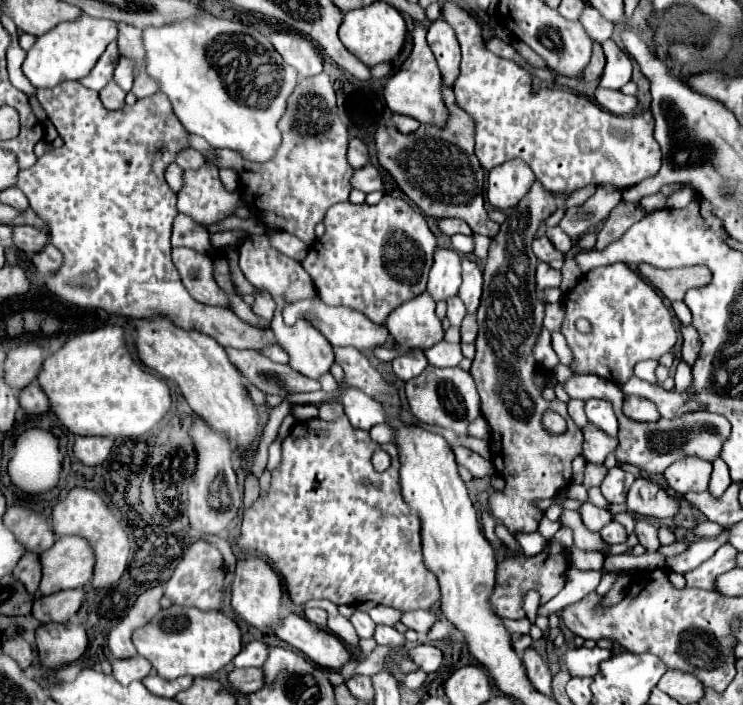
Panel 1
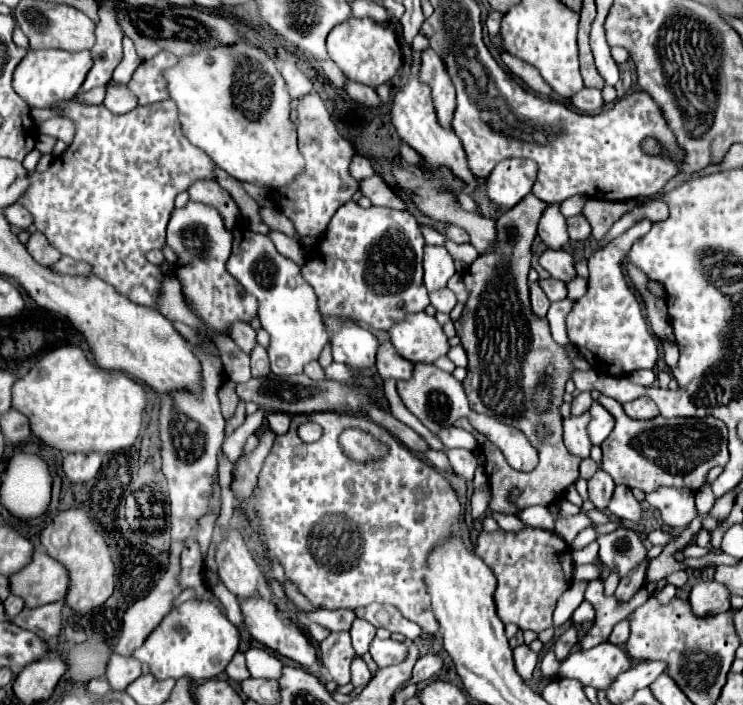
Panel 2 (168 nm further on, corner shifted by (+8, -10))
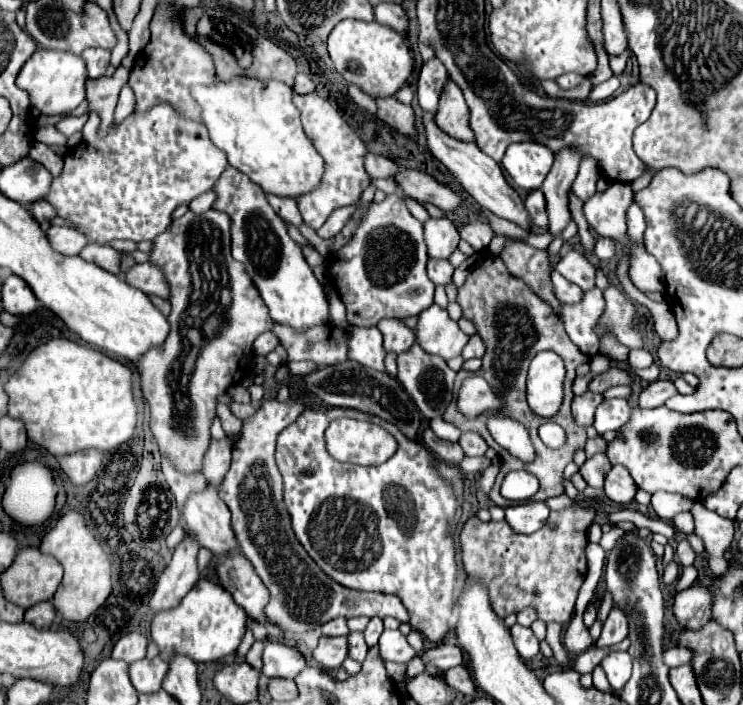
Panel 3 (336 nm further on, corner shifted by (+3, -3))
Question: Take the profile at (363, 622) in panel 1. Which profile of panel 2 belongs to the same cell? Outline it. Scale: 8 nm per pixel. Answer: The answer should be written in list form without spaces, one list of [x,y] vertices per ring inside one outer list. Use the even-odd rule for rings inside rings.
[[[358,618],[354,620],[354,624],[350,628],[350,636],[352,636],[352,646],[358,656],[368,652],[370,642],[374,640],[374,634],[376,634],[376,628],[366,624],[366,620],[358,620]]]

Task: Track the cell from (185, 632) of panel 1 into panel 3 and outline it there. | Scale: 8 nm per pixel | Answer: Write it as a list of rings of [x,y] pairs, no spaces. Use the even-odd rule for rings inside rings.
[[[199,579],[197,585],[183,597],[179,607],[155,615],[151,621],[151,641],[159,647],[159,657],[169,663],[175,655],[191,657],[195,663],[219,661],[237,651],[245,635],[247,613],[233,597],[211,579]]]

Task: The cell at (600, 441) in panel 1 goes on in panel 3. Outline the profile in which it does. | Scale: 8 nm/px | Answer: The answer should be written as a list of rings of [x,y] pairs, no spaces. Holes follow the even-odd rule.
[[[583,393],[581,397],[575,397],[573,399],[573,417],[575,417],[575,423],[583,429],[591,427],[593,425],[593,413],[597,409],[597,405],[603,401],[603,395],[597,395],[597,393]]]

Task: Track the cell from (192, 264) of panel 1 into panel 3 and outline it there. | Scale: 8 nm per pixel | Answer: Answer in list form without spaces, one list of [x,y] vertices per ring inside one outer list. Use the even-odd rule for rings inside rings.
[[[267,331],[267,333],[261,333],[257,339],[255,339],[255,343],[253,343],[253,351],[255,351],[255,355],[267,355],[271,349],[275,349],[275,345],[279,343],[279,339],[271,333],[271,331]]]

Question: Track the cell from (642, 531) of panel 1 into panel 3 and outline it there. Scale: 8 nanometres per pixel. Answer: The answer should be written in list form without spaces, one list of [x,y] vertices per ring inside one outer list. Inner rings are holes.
[[[611,609],[609,617],[605,619],[601,637],[597,639],[597,647],[607,647],[607,645],[615,645],[621,643],[627,637],[627,617],[623,617],[623,609]]]

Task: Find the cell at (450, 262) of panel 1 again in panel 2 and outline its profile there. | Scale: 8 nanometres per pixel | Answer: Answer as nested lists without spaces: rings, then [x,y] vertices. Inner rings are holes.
[[[424,246],[424,284],[428,292],[444,288],[454,276],[454,260],[444,246]]]

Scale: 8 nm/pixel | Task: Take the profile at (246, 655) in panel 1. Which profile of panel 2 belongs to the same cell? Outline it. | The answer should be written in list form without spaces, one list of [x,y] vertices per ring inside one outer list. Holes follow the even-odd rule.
[[[250,648],[246,652],[246,664],[252,678],[278,680],[282,676],[282,662],[264,648]]]

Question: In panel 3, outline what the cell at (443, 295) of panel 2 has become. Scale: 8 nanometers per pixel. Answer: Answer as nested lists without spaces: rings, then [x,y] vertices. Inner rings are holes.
[[[431,261],[427,263],[427,273],[429,273],[429,279],[435,283],[435,285],[443,285],[447,287],[451,281],[453,281],[453,265],[449,261]]]

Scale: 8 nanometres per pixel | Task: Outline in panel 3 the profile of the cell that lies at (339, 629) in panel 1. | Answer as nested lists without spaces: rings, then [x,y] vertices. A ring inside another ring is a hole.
[[[321,637],[313,657],[325,669],[339,669],[347,659],[347,637]]]

